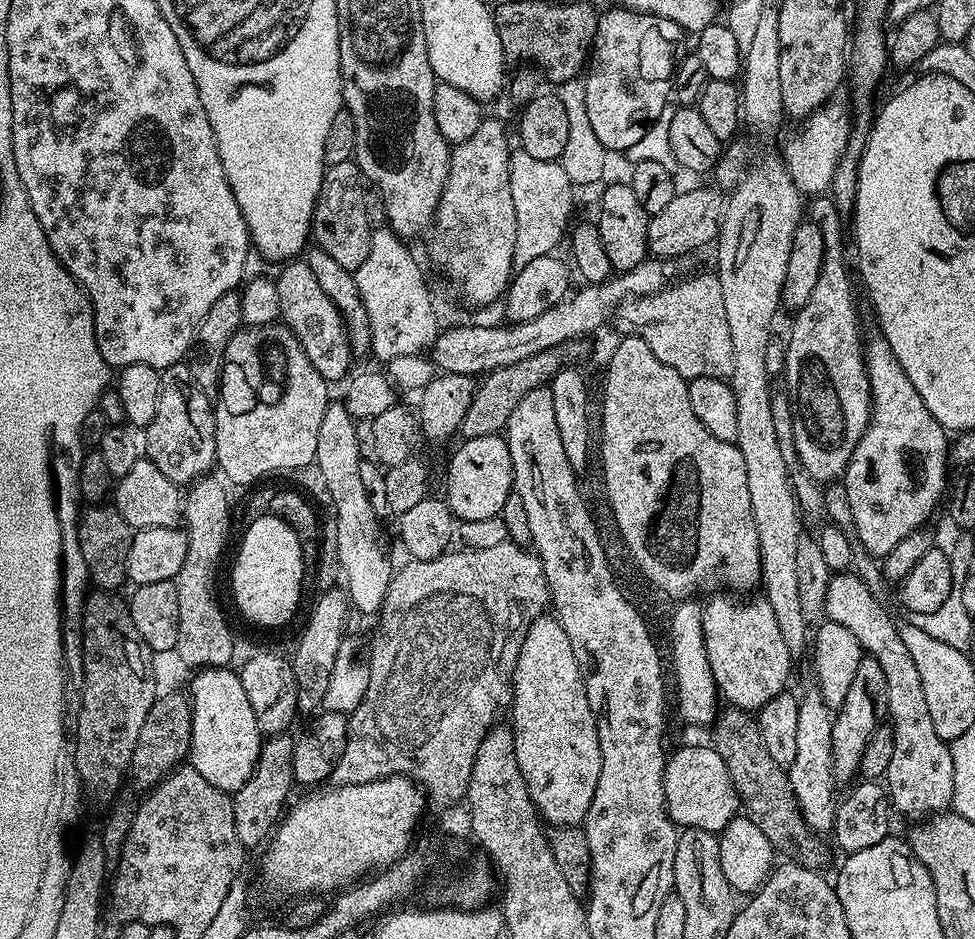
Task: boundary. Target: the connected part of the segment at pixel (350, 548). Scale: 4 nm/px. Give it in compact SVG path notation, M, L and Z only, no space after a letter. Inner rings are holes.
M344 402L329 403L328 409L322 414L322 426L318 429L314 468L320 471L324 488L336 511L336 560L349 601L361 617L367 618L375 617L384 604L388 584L394 575L394 564L388 561L388 552L380 537L381 517L370 506L369 485L364 484L364 476L360 473L360 440L356 437L356 427L357 421L348 413Z

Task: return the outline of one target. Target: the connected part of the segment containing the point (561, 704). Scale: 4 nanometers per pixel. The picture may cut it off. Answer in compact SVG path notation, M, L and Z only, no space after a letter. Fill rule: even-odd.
M552 614L537 616L528 633L521 642L521 652L518 654L517 664L511 678L510 709L512 708L512 720L510 727L514 738L514 754L518 758L518 770L524 779L528 797L532 800L532 806L538 813L541 821L552 826L580 826L583 825L586 814L590 810L590 802L594 802L594 786L598 786L598 774L602 774L602 750L598 746L598 726L594 722L594 714L590 710L590 702L586 698L586 686L580 676L578 658L574 658L574 650L570 646L570 638L566 638L566 630L562 630L559 620Z

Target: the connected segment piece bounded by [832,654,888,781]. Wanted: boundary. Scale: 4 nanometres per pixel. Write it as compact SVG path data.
M864 655L858 662L858 671L854 674L854 682L850 682L850 690L846 690L846 698L842 706L835 713L832 722L832 774L837 781L848 780L859 773L862 754L866 750L866 742L874 734L874 730L881 723L880 712L885 711L888 699L886 698L886 674L882 674L882 666L873 656Z

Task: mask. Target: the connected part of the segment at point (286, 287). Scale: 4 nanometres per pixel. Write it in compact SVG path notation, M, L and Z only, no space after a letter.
M296 258L281 268L284 269L274 276L280 303L280 320L286 325L287 331L296 337L306 358L310 358L310 366L314 366L314 370L318 370L324 380L343 381L349 375L348 367L351 366L352 360L354 361L343 316L334 306L334 302L330 302L326 290L318 286L318 278L314 278L307 262Z

